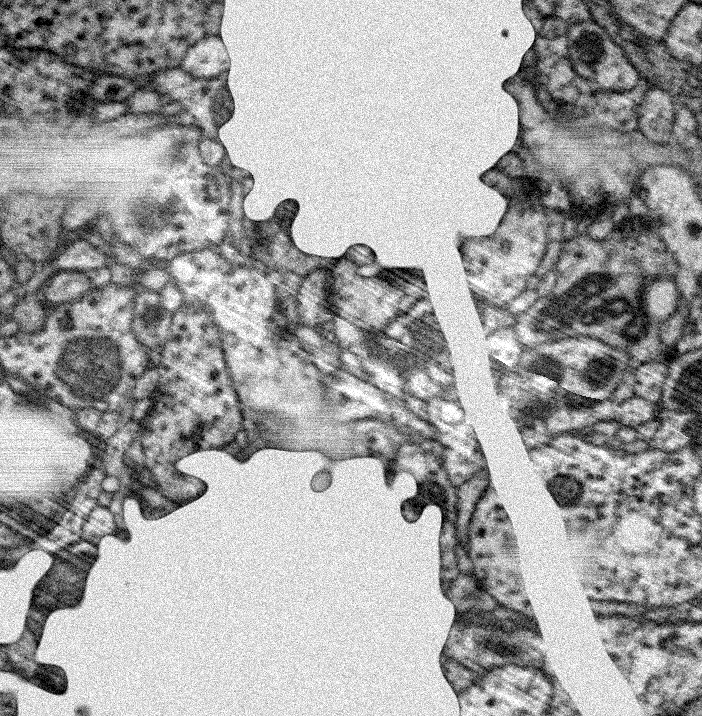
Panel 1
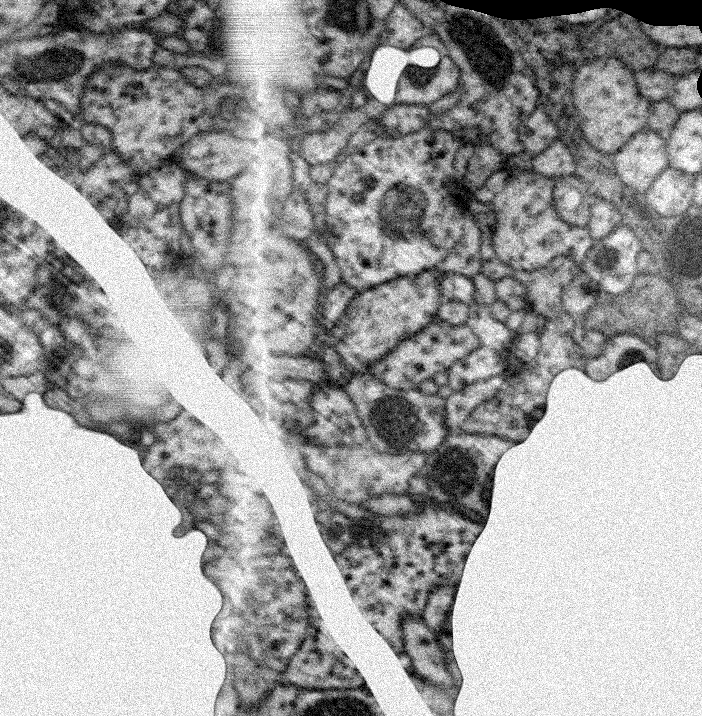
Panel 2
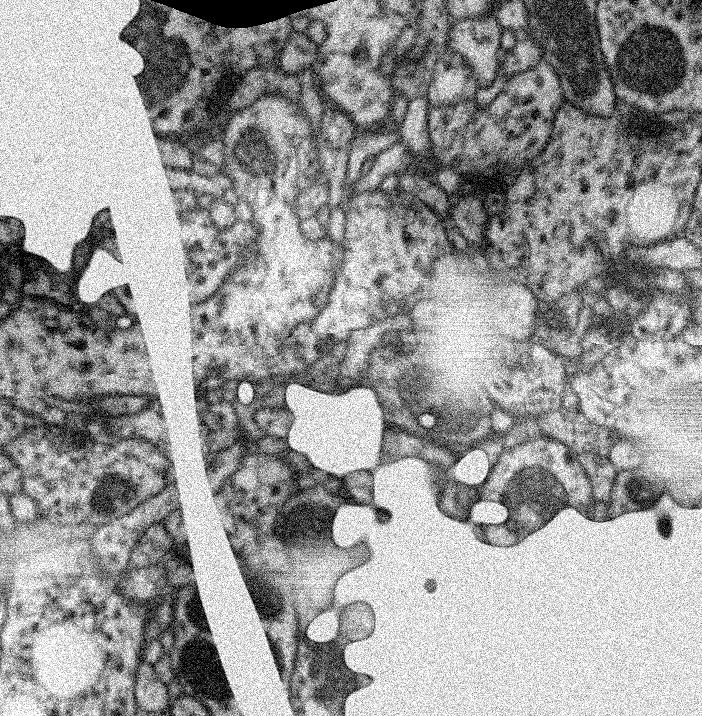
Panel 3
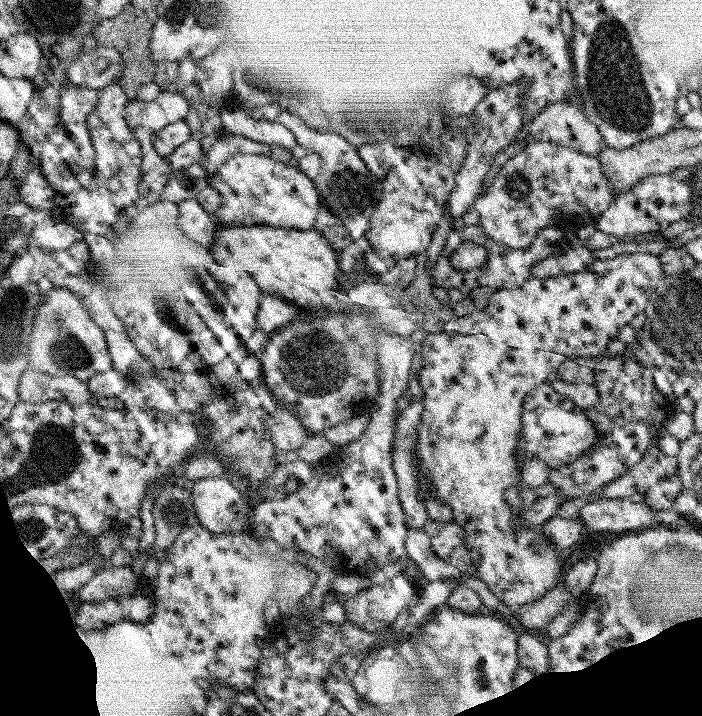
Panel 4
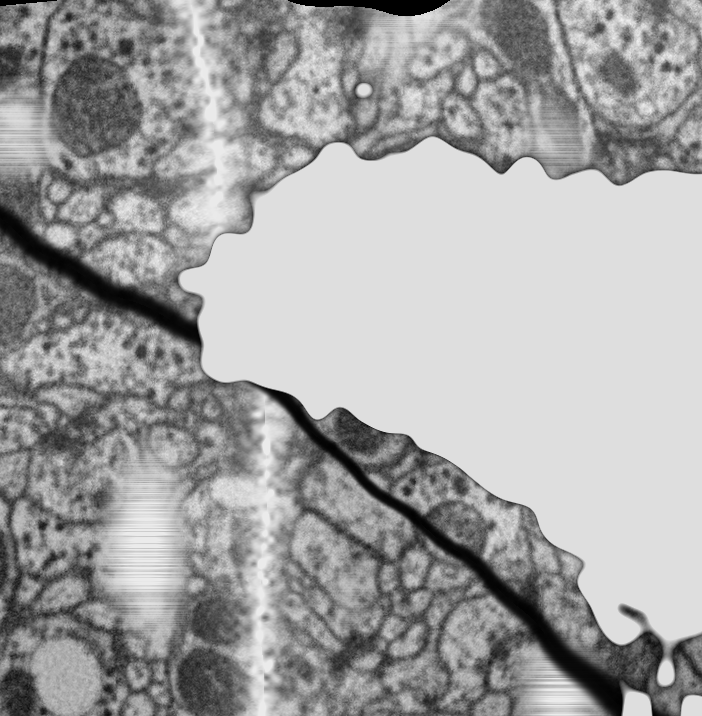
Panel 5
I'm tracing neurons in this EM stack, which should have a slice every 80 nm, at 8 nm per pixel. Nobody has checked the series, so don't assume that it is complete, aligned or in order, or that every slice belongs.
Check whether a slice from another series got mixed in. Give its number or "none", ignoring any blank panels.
none

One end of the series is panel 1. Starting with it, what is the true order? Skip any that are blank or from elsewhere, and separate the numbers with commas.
1, 3, 4, 5, 2

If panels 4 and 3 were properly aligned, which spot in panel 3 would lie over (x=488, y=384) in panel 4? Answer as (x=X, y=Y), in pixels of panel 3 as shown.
(x=225, y=325)

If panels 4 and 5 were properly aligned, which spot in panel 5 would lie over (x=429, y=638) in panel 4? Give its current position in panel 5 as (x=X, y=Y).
(x=350, y=128)

